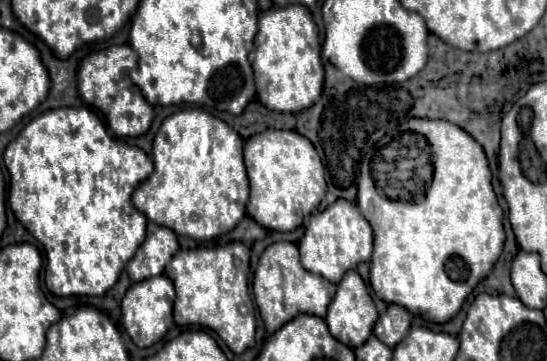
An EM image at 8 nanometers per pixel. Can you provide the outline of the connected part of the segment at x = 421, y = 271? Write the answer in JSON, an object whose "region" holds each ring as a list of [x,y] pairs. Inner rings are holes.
{"region":[[[413,118],[405,124],[409,132],[425,136],[431,146],[433,176],[425,192],[424,200],[416,202],[391,200],[375,185],[371,174],[371,159],[360,163],[357,178],[357,208],[371,224],[375,234],[375,248],[371,256],[371,288],[387,304],[397,304],[429,322],[449,322],[463,306],[471,290],[489,276],[505,242],[503,210],[497,204],[497,196],[491,183],[491,170],[481,144],[471,138],[459,126],[447,120]]]}

